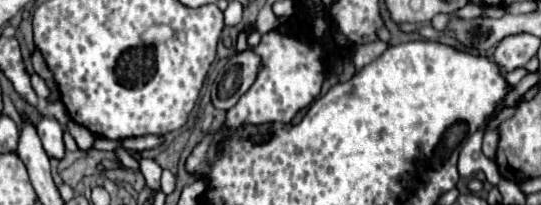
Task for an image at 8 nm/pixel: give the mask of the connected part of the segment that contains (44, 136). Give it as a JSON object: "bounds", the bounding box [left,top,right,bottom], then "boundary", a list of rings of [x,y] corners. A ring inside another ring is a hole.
{"bounds":[37,117,65,159],"boundary":[[[41,117],[39,125],[37,125],[37,133],[39,139],[43,143],[45,153],[51,159],[63,159],[65,157],[65,145],[63,145],[63,129],[61,125],[51,119],[51,117]]]}

